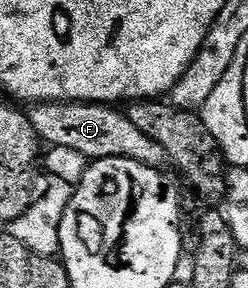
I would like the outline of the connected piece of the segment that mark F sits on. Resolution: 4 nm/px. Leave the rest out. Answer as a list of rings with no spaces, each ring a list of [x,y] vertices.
[[[54,102],[51,104],[35,104],[27,112],[31,126],[35,130],[38,141],[44,142],[49,148],[65,147],[83,154],[85,159],[92,162],[103,158],[127,158],[131,162],[139,162],[148,168],[160,169],[163,164],[165,151],[147,134],[143,134],[137,126],[131,126],[128,115],[120,107],[107,104],[79,104],[76,102]]]

